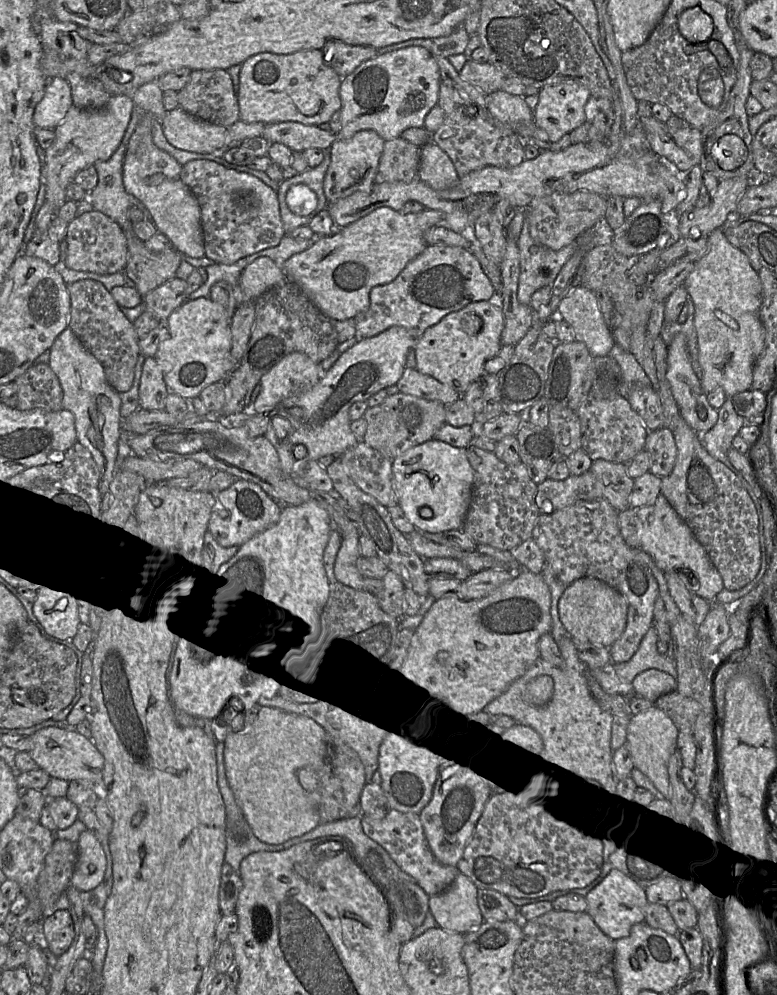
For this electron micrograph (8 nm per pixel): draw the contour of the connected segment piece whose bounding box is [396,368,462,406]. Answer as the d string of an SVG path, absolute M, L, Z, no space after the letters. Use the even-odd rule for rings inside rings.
M405 368L396 384L400 393L425 400L436 400L445 406L458 400L462 394L437 379L415 369Z

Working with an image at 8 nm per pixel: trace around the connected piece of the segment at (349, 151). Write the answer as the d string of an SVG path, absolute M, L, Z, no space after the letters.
M362 130L350 139L338 139L328 149L330 164L326 171L323 190L327 206L361 190L367 190L375 180L385 140L373 130Z

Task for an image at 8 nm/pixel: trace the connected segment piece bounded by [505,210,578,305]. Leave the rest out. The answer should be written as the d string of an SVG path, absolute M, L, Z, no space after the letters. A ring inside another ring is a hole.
M518 210L506 230L507 240L517 242L519 249L520 274L518 280L518 301L524 305L531 304L533 293L541 287L552 286L555 277L578 247L578 238L560 250L552 250L537 243L530 235L528 219L525 210Z

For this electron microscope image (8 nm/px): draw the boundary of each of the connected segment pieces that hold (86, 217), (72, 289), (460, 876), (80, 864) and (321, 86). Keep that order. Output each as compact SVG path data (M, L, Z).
M92 210L76 216L67 227L65 264L76 271L97 274L123 272L127 264L127 239L120 225L111 217Z
M79 280L67 285L70 295L68 328L102 366L105 379L117 394L127 392L132 385L135 365L140 354L139 338L131 323L121 312L103 284L95 280Z
M459 872L445 890L429 898L429 910L438 927L465 934L481 926L484 917L478 894L478 886L466 874Z
M90 830L83 831L77 841L78 859L71 879L71 885L79 891L97 887L103 880L107 859L96 835Z
M319 49L300 50L287 55L257 54L241 64L239 120L248 124L297 122L308 126L329 122L333 113L341 109L342 79L325 63Z

